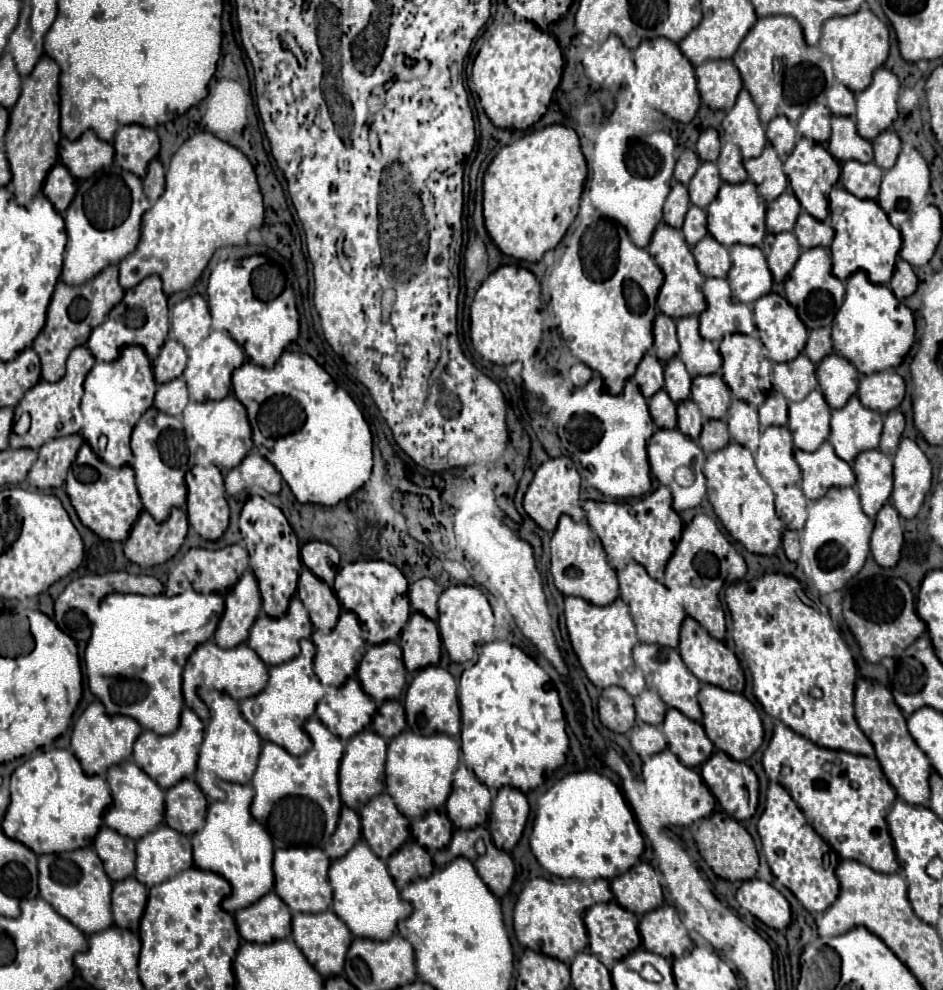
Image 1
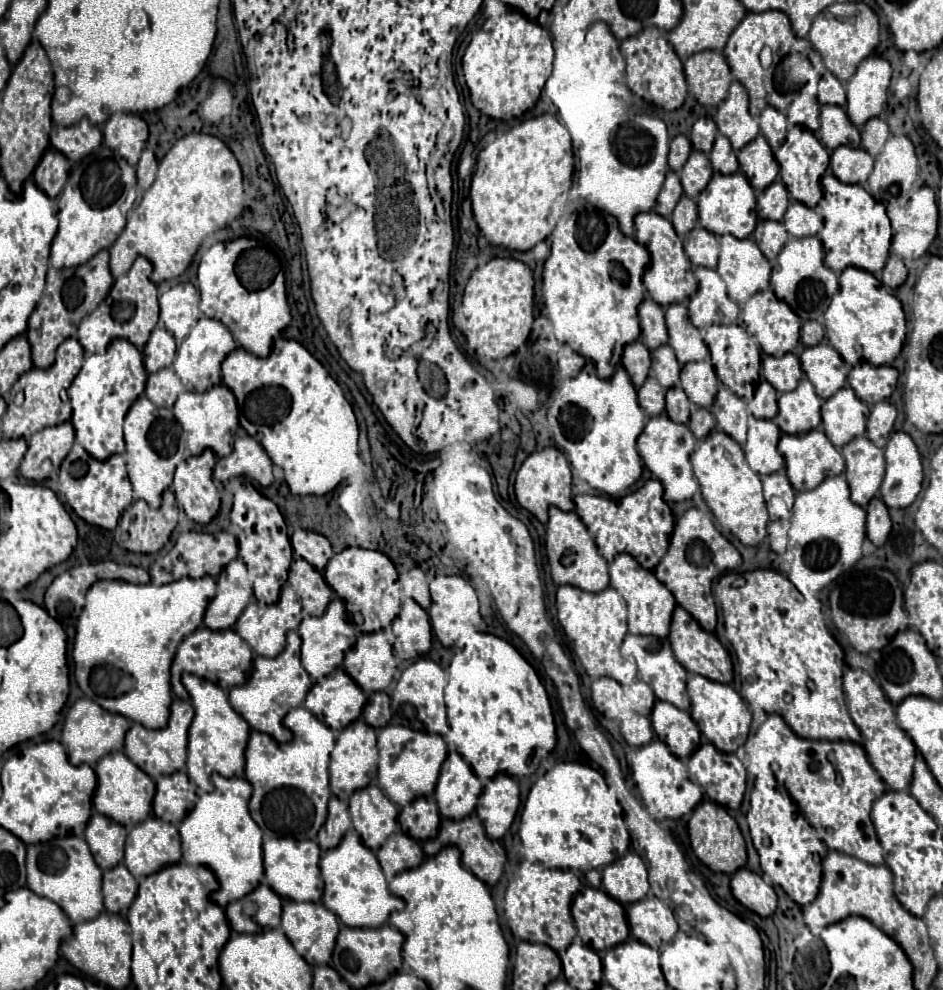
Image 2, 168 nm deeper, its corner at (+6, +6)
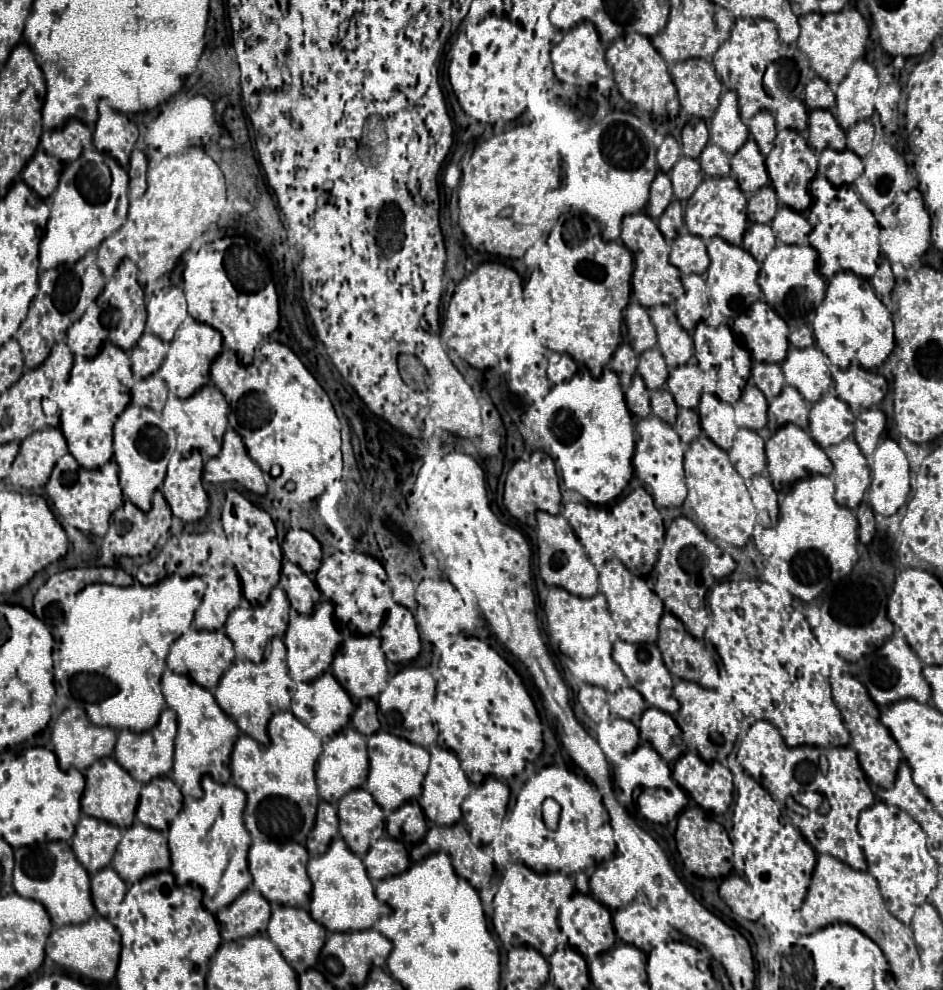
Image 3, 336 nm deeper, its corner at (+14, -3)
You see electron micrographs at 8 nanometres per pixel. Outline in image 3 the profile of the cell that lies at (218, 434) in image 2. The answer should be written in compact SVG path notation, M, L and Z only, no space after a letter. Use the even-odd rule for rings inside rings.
M214 385L202 387L188 399L170 399L162 411L164 421L176 431L178 451L190 453L192 449L196 449L196 451L204 453L206 457L218 455L218 447L222 447L222 435L224 435L226 423L228 423L226 415L228 415L228 403Z

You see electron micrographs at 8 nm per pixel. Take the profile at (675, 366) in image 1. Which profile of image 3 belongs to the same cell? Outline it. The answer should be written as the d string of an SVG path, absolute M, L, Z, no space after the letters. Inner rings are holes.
M654 347L654 349L646 349L644 353L640 353L638 359L638 373L642 375L644 383L648 389L660 389L666 379L668 379L668 367L662 359L662 353Z

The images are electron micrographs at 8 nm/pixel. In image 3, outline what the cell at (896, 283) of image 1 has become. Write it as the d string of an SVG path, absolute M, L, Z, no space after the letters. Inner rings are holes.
M882 263L878 267L878 271L872 275L872 287L880 297L888 295L892 291L894 275L892 275L892 269L890 269L890 263Z

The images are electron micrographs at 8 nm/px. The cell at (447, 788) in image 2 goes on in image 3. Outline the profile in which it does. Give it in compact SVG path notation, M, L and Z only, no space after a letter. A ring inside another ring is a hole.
M438 745L430 747L430 769L424 777L422 797L420 797L420 805L422 805L426 819L436 825L454 825L462 817L460 803L468 797L468 793L470 793L470 783L454 751L446 747L438 747Z

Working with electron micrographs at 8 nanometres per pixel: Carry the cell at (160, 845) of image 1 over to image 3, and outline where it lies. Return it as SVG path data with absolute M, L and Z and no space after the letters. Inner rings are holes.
M140 823L130 825L114 853L112 867L126 883L134 883L154 871L166 871L170 867L166 837Z

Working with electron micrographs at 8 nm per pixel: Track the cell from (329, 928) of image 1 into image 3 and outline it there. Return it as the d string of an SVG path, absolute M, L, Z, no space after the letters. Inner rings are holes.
M276 907L266 933L282 957L298 969L314 967L326 941L326 929L302 907Z

